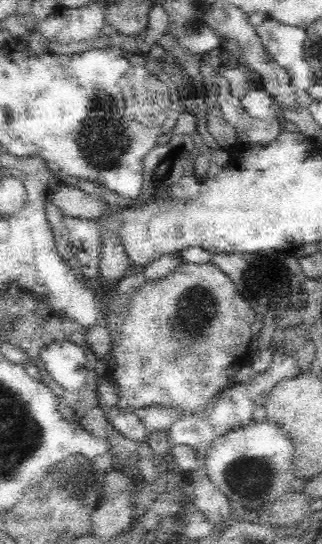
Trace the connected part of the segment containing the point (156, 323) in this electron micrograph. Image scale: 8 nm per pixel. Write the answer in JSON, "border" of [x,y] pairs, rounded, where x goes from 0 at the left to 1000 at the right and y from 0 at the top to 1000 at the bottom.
{"border":[[[565,480],[534,500],[512,509],[460,517],[447,526],[416,533],[410,542],[398,546],[398,555],[376,555],[379,546],[366,546],[357,539],[348,548],[332,548],[335,555],[320,555],[326,579],[317,590],[335,601],[342,616],[348,616],[348,643],[335,662],[335,691],[348,695],[360,706],[373,732],[391,737],[391,743],[410,748],[450,748],[469,743],[497,743],[509,746],[547,748],[565,752],[565,761],[606,759],[634,746],[646,735],[668,730],[693,713],[733,704],[733,684],[758,671],[780,669],[780,651],[789,645],[776,642],[783,629],[783,610],[776,599],[792,588],[795,574],[776,566],[767,551],[758,551],[739,528],[714,515],[714,509],[689,500],[668,485],[643,482],[640,485],[602,485]]]}

